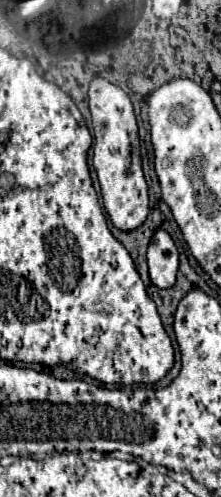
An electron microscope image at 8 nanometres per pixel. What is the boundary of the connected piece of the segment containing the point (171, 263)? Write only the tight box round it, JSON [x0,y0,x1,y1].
[147,231,179,289]

